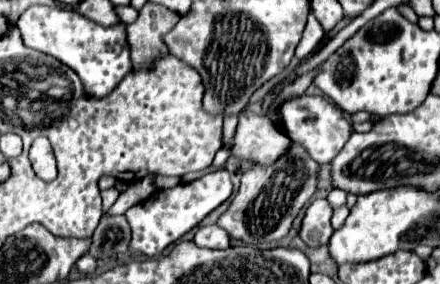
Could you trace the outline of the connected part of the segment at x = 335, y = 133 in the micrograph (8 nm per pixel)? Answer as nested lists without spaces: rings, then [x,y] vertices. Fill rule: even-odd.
[[[300,95],[296,99],[290,99],[280,105],[278,113],[282,117],[282,129],[290,137],[290,141],[300,143],[308,151],[308,155],[312,155],[312,159],[320,165],[330,163],[352,133],[352,125],[344,119],[342,109],[322,95]]]

